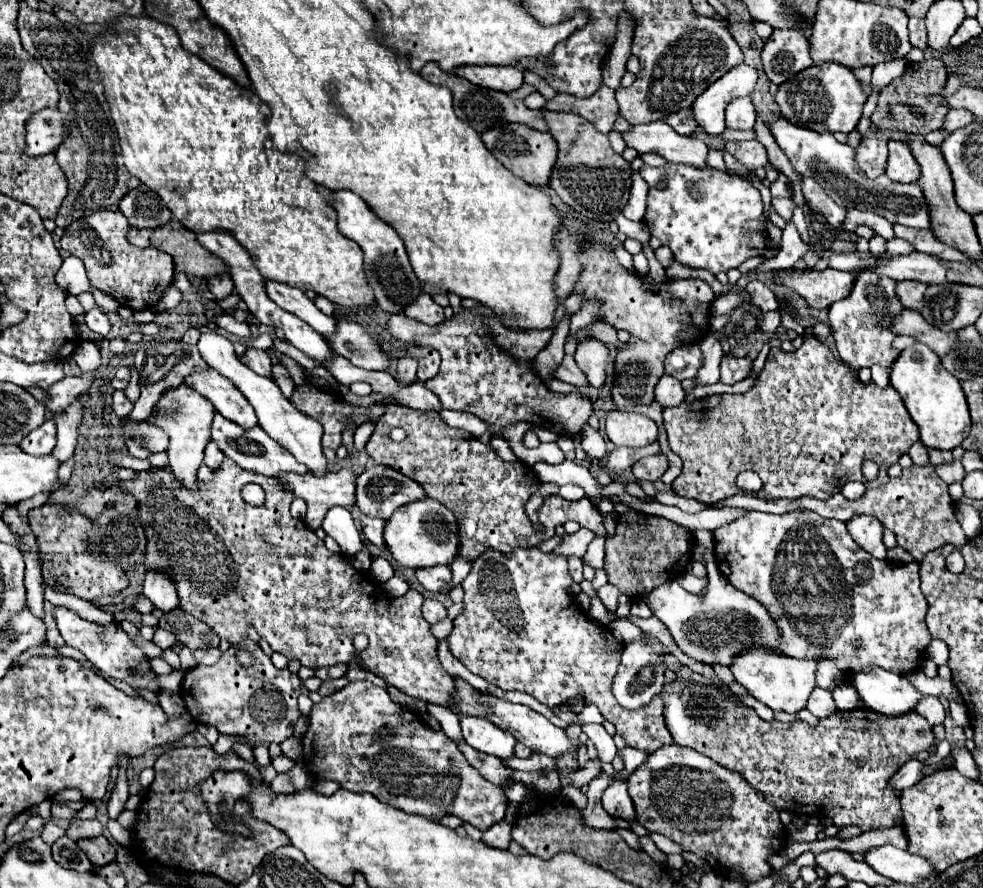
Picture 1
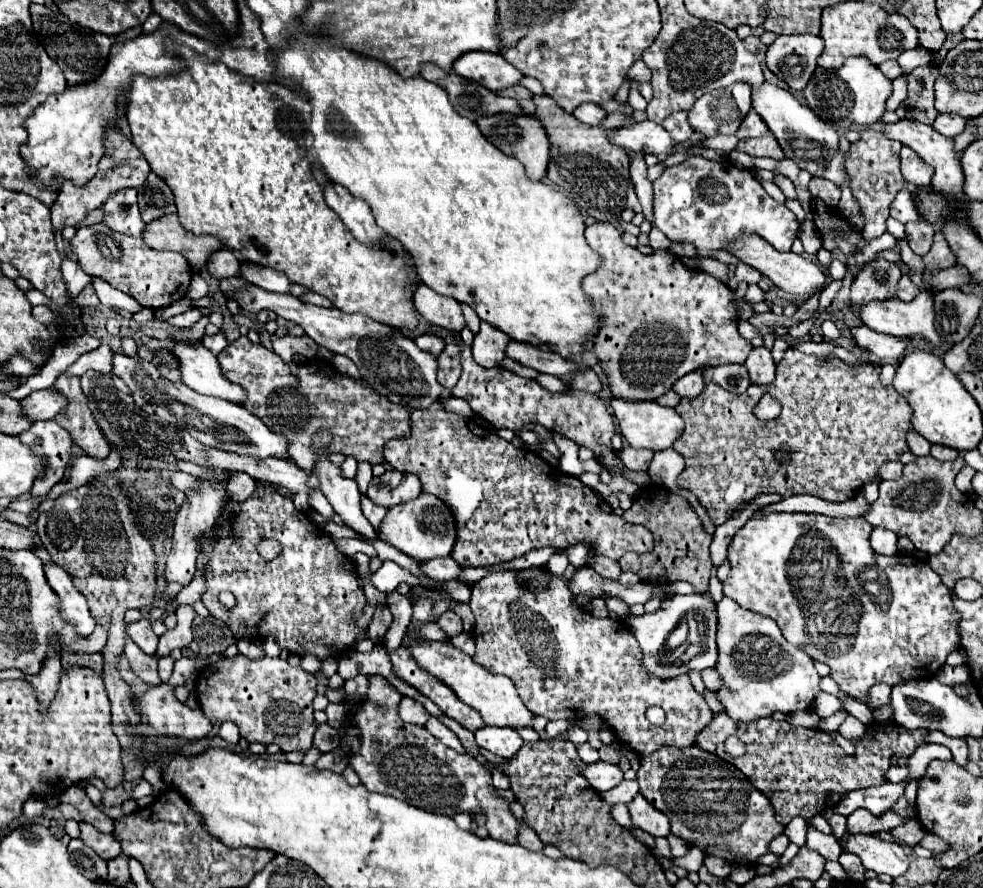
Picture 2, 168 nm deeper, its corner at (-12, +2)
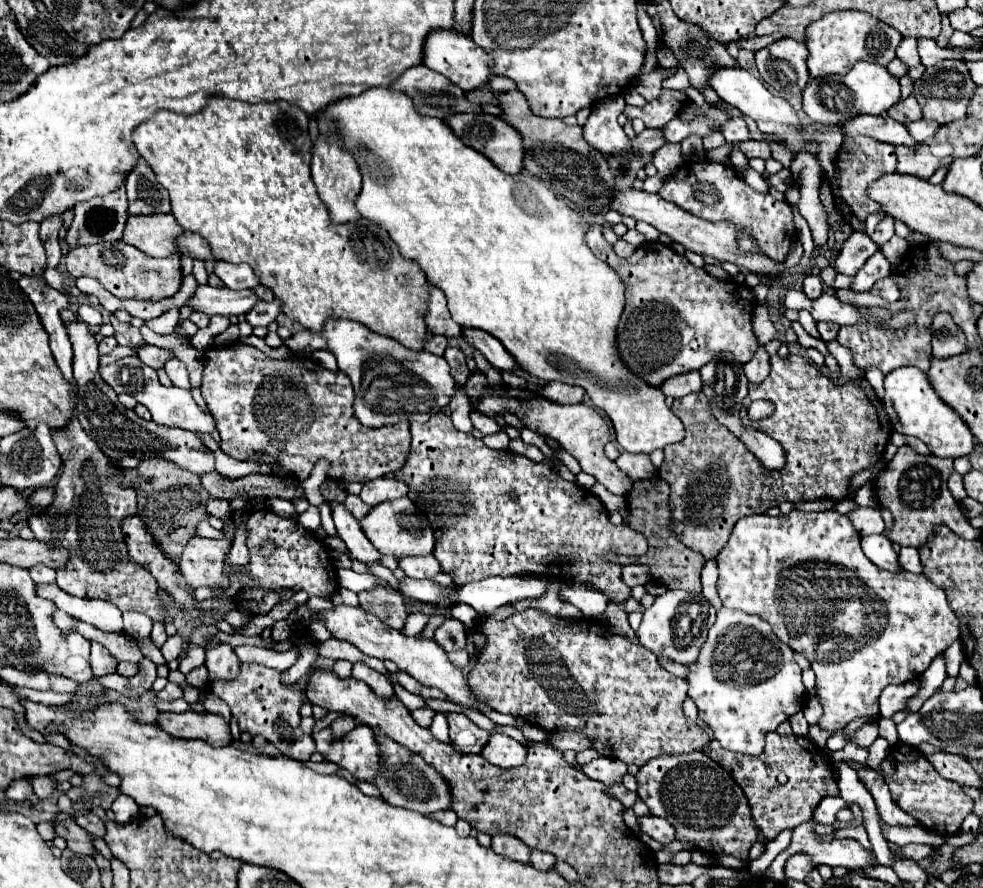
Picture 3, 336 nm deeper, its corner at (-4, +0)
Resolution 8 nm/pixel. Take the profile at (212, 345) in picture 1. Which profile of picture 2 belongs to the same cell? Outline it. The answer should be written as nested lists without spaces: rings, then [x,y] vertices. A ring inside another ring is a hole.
[[[321,430],[315,436],[315,450],[319,454],[319,460],[315,464],[315,474],[321,480],[319,488],[331,502],[335,514],[341,516],[345,526],[355,530],[363,540],[373,540],[373,536],[377,536],[377,532],[373,530],[373,526],[369,526],[369,520],[361,512],[361,506],[359,506],[361,494],[357,490],[355,480],[343,478],[341,468],[333,466],[327,460],[327,456],[323,454],[323,450],[327,450],[329,442],[331,442],[331,434],[327,430]]]

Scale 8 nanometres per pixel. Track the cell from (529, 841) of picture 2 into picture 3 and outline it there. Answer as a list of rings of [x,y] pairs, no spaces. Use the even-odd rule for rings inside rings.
[[[531,848],[531,864],[535,868],[543,868],[543,870],[549,870],[555,866],[555,856],[553,854],[547,854],[547,852],[541,852],[541,850],[533,850]]]

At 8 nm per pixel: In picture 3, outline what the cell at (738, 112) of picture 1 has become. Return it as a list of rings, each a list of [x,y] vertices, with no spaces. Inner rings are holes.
[[[733,118],[733,120],[729,120],[729,122],[721,128],[721,134],[723,134],[725,140],[731,142],[731,144],[749,140],[749,130],[747,130],[747,124],[745,124],[743,118]]]

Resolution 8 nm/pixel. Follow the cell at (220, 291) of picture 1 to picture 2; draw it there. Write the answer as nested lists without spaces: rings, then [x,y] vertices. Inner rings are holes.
[[[219,248],[219,250],[215,250],[215,252],[209,256],[209,262],[207,262],[209,274],[215,276],[215,278],[219,278],[219,280],[237,276],[239,266],[241,266],[239,256],[235,256],[235,252],[229,250],[229,248]]]

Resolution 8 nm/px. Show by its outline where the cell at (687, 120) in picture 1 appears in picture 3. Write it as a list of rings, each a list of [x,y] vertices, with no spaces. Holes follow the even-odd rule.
[[[645,128],[641,134],[635,136],[633,150],[635,150],[635,154],[653,154],[663,144],[665,144],[663,128]]]

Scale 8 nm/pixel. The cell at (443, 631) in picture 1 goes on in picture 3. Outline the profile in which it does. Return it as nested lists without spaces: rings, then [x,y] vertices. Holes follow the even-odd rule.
[[[389,586],[375,588],[373,592],[361,592],[359,606],[395,630],[403,630],[407,622],[405,600],[397,590]]]

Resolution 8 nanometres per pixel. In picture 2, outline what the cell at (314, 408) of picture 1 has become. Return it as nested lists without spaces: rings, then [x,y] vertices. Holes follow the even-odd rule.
[[[239,336],[217,356],[221,374],[231,382],[243,386],[247,400],[241,404],[251,414],[261,418],[269,430],[283,434],[289,442],[289,456],[305,472],[313,470],[313,434],[321,426],[329,426],[333,442],[329,444],[329,454],[339,452],[343,456],[353,456],[357,462],[383,464],[383,446],[387,440],[403,438],[411,434],[411,414],[399,406],[375,394],[367,384],[355,380],[347,374],[339,374],[329,362],[283,362],[273,350],[261,344],[253,344],[247,336]]]

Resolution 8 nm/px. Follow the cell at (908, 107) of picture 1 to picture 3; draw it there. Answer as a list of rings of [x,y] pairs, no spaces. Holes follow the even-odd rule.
[[[911,94],[909,98],[897,102],[895,106],[891,106],[891,108],[887,110],[887,114],[889,114],[893,120],[903,122],[903,124],[915,122],[915,120],[921,120],[921,118],[923,118],[923,110],[921,110],[921,106],[919,106],[919,102],[917,102],[917,98],[915,98],[913,94]]]

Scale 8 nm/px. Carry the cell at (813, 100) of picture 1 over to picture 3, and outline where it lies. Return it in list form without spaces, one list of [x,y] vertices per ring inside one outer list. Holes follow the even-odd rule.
[[[859,60],[847,74],[843,76],[823,76],[809,80],[807,88],[803,90],[803,110],[805,114],[823,126],[843,124],[855,116],[871,114],[879,116],[885,114],[895,102],[899,100],[899,82],[897,78],[889,76],[887,68]]]

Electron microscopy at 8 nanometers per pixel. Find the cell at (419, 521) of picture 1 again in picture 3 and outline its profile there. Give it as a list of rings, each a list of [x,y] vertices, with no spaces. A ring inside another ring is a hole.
[[[407,496],[373,506],[369,516],[361,520],[361,528],[365,530],[365,536],[381,554],[393,554],[395,558],[429,556],[433,554],[435,548],[435,534],[429,524],[429,518]]]

